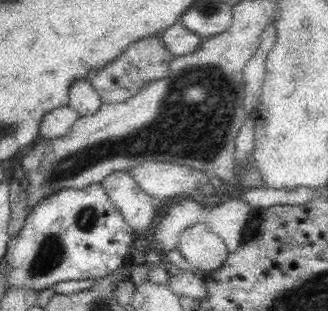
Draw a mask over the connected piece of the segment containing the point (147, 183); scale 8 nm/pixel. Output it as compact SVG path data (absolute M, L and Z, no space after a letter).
M150 161L129 172L137 186L154 200L190 198L194 191L210 183L211 176L186 166Z

